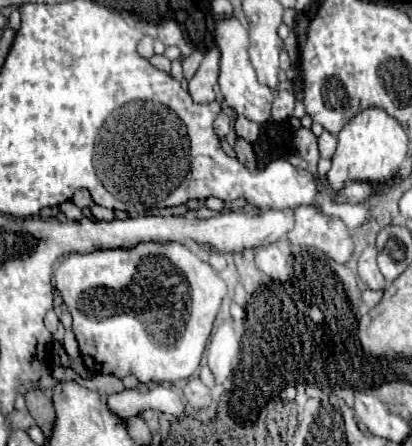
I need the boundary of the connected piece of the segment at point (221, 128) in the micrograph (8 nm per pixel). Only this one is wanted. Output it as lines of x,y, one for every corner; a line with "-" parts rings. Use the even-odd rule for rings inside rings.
219,113
219,115
215,117
215,121
213,121
213,127
215,127
215,133
217,133
219,137
225,137
225,135
229,133
229,117
227,117
225,113

